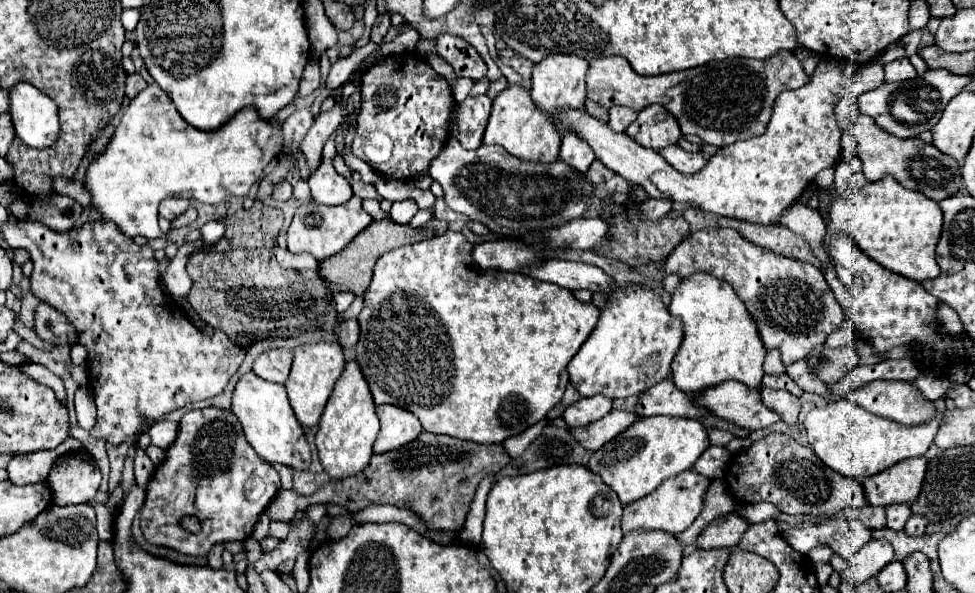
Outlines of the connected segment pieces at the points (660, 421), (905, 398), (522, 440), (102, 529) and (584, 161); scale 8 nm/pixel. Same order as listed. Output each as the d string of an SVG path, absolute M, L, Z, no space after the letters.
M674 416L638 418L634 426L596 450L588 462L588 468L610 488L614 488L622 504L628 504L654 492L666 478L688 470L708 446L710 442L706 428L698 420Z
M878 380L858 390L850 390L846 398L876 416L884 416L906 426L934 418L932 402L924 400L912 382Z
M544 418L542 422L536 422L536 424L530 426L526 432L522 432L522 434L518 434L518 436L514 436L514 438L508 438L508 440L504 442L504 446L506 446L506 452L510 454L510 458L518 458L518 456L526 450L526 446L530 446L530 442L534 442L536 434L544 430L546 424L548 424L548 418Z
M94 504L96 518L98 518L98 534L102 540L112 540L114 534L114 518L104 504Z
M564 134L562 148L560 148L560 160L564 160L568 166L574 166L580 174L586 174L590 164L596 160L592 148L576 134Z

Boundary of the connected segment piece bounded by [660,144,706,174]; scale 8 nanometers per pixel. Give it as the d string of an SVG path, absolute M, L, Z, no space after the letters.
M668 146L660 152L664 156L664 160L668 164L672 164L678 172L682 174L696 174L698 170L702 170L702 166L706 164L706 158L702 154L694 154L694 152L686 152L680 146Z

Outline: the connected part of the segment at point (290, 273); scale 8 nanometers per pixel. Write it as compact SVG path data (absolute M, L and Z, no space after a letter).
M256 200L250 210L242 208L232 216L226 216L220 220L226 226L224 236L216 244L192 252L186 264L186 270L194 282L188 294L188 302L204 322L208 322L212 328L226 332L232 340L240 342L242 348L248 348L248 342L250 342L250 338L244 338L244 334L254 338L292 338L312 330L334 332L336 308L326 294L326 286L320 274L316 270L284 268L274 258L276 238L284 220L282 210L266 206L264 202Z

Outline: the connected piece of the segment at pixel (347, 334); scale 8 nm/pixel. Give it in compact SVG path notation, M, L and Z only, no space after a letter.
M356 318L344 320L344 322L342 322L340 336L338 336L338 342L340 342L344 348L346 348L346 346L356 346L358 336L360 336L360 326L358 326L358 320L356 320Z

